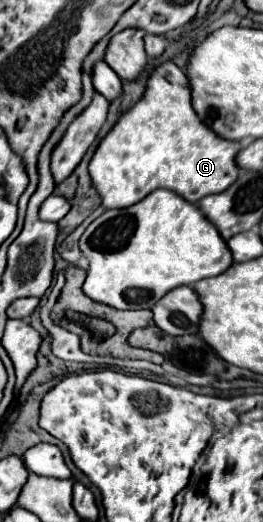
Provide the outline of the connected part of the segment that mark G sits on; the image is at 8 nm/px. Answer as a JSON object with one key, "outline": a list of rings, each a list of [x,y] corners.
{"outline":[[[168,60],[156,66],[156,70],[148,78],[144,96],[128,112],[124,112],[114,124],[114,128],[100,140],[88,170],[104,208],[128,208],[140,202],[156,188],[172,190],[188,202],[196,204],[204,196],[224,192],[226,188],[230,188],[230,184],[234,184],[240,172],[236,164],[238,150],[238,142],[218,138],[206,124],[200,122],[190,104],[190,86],[186,74],[174,62]]]}

